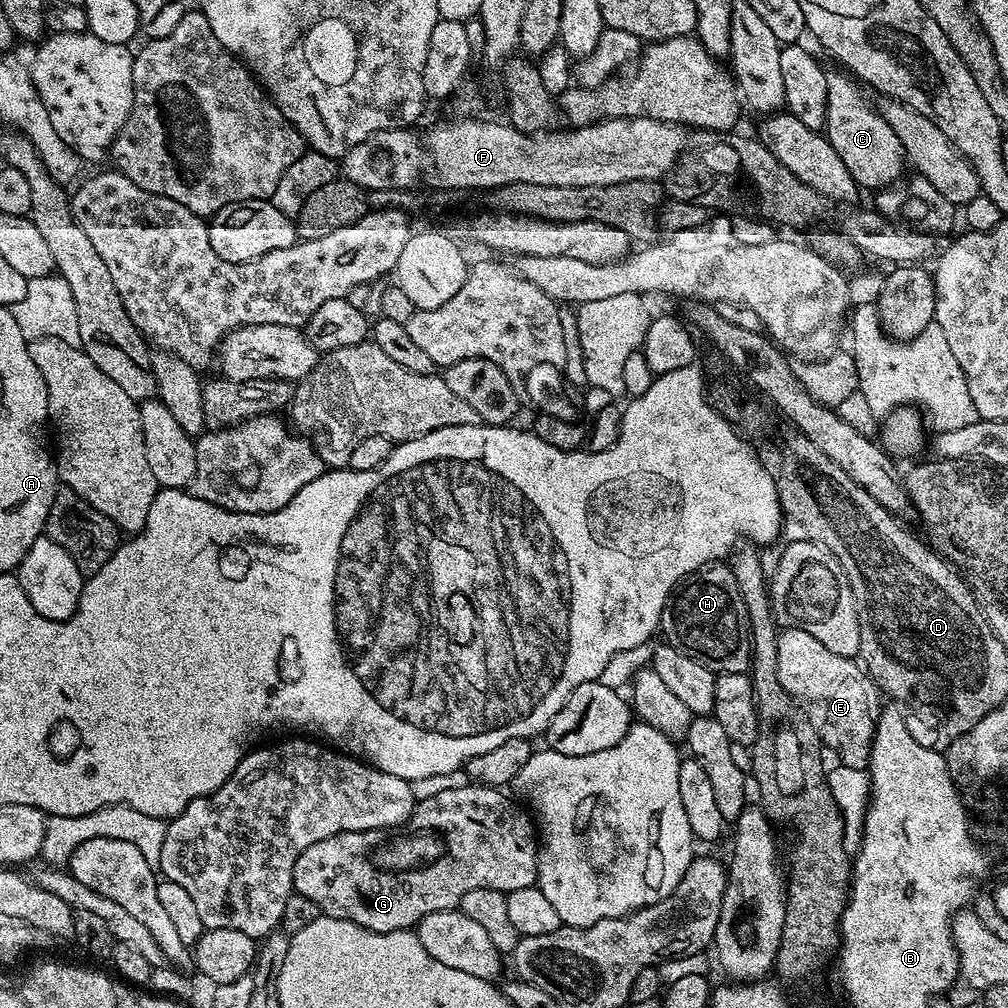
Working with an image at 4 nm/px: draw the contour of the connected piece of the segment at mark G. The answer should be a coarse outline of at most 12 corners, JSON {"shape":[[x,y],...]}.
{"shape":[[444,788],[399,828],[339,832],[295,895],[371,932],[533,887],[529,813]]}

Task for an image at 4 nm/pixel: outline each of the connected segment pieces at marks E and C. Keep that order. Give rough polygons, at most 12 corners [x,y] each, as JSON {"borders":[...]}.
{"borders":[[[775,637],[778,680],[841,763],[864,768],[882,711],[853,657]],[[851,75],[828,77],[822,131],[861,189],[906,169],[898,134]]]}

